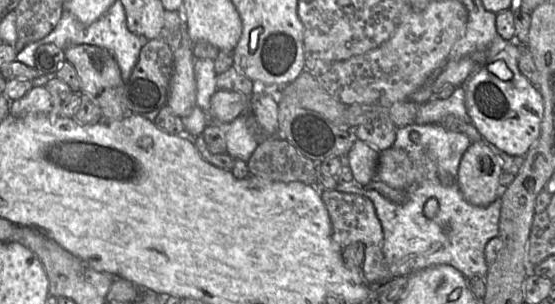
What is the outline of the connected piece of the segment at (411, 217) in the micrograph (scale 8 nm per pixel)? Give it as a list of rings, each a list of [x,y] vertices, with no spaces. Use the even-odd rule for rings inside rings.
[[[413,122],[410,125],[397,128],[393,147],[403,149],[415,164],[424,164],[427,169],[427,179],[408,189],[406,199],[401,203],[389,200],[374,188],[365,188],[374,180],[367,185],[359,183],[355,179],[343,183],[337,182],[337,191],[369,198],[380,220],[384,235],[383,254],[386,264],[386,278],[378,285],[383,285],[396,276],[409,276],[415,271],[441,264],[455,267],[466,278],[486,277],[489,264],[485,260],[484,250],[490,239],[499,237],[502,202],[501,197],[499,197],[490,205],[480,207],[472,205],[464,199],[459,188],[458,170],[461,158],[471,143],[472,140],[466,134],[447,130],[440,123],[417,124]],[[431,198],[438,201],[438,211],[433,218],[428,218],[424,214],[424,207]]]

